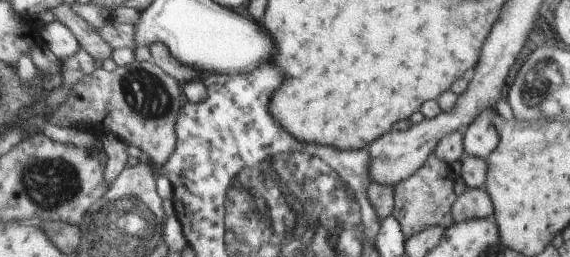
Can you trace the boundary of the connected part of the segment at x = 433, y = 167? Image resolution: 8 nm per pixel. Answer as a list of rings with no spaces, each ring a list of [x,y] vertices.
[[[433,154],[421,169],[394,186],[395,207],[391,216],[400,223],[404,241],[424,229],[433,226],[446,229],[455,224],[451,208],[457,196],[454,193],[454,181],[450,179],[448,166]]]

